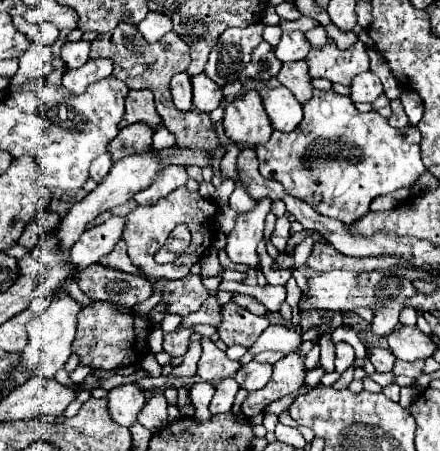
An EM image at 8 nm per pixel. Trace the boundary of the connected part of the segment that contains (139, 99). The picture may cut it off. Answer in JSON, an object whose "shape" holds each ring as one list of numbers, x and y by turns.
{"shape":[[130,90,126,96,126,112,120,122,120,128,136,122,150,124,150,128,154,130,160,124,160,116,154,108,154,98,150,90]]}

